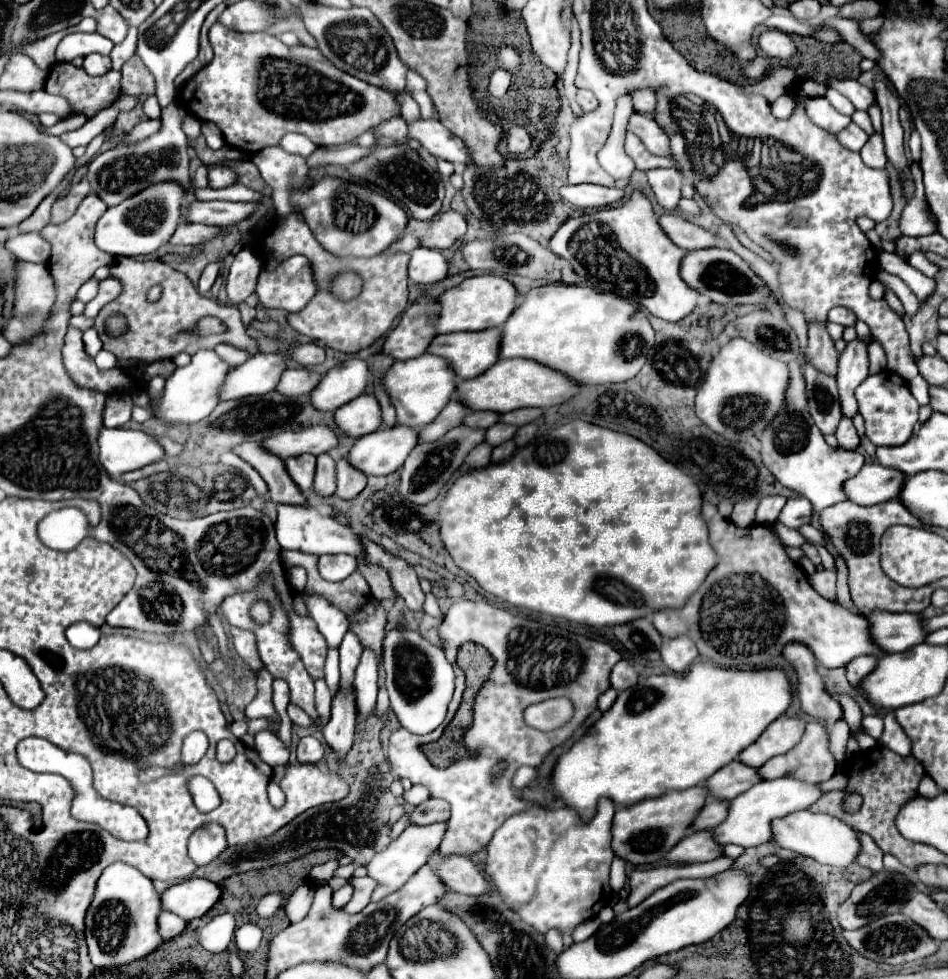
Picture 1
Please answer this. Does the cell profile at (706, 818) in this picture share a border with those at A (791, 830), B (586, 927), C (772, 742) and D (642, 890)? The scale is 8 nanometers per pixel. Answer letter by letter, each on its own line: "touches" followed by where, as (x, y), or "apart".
A: apart
B: apart
C: apart
D: apart

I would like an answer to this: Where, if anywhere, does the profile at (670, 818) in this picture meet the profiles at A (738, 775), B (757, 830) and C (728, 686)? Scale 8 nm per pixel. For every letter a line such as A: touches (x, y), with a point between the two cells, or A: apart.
A: touches (707, 790)
B: apart
C: touches (659, 796)

